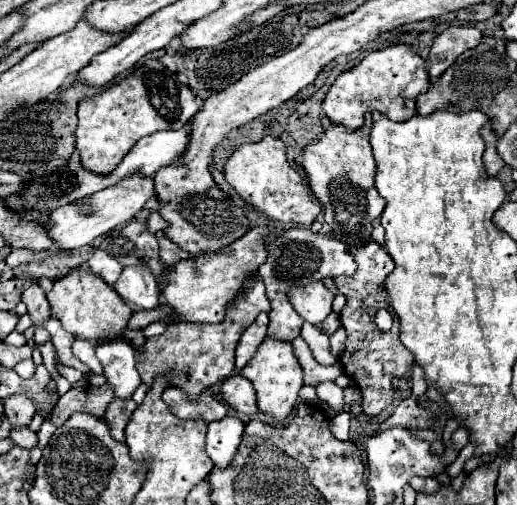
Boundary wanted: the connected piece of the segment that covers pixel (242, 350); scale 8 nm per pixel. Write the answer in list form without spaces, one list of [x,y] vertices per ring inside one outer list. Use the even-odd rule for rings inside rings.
[[[259,314],[255,318],[255,322],[247,328],[247,332],[243,332],[243,336],[237,344],[237,362],[235,362],[237,370],[243,370],[243,366],[255,356],[263,338],[267,336],[267,324],[269,324],[267,314]]]

